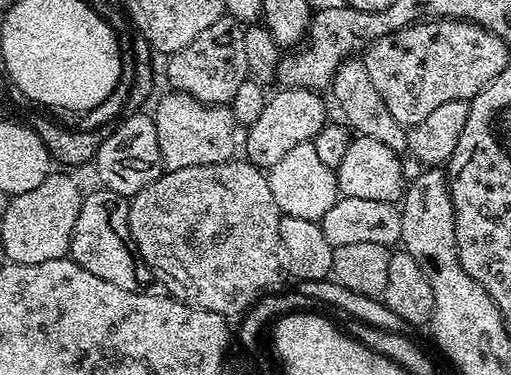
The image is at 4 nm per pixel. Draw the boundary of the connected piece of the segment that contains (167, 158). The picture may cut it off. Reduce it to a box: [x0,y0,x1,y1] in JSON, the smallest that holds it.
[154,90,238,171]

